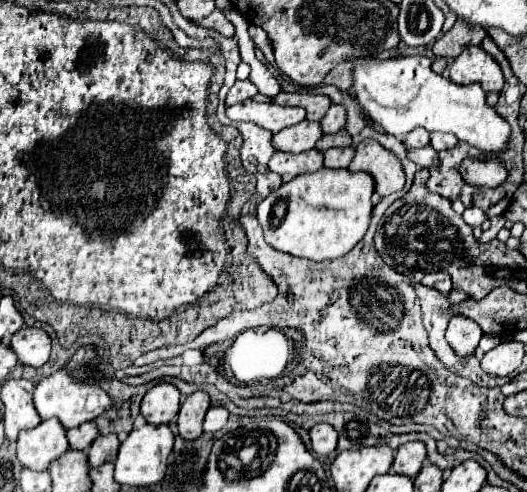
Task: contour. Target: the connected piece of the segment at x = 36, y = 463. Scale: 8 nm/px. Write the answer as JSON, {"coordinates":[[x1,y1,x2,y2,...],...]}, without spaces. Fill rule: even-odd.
{"coordinates":[[54,417,52,419,46,419,42,421,38,427,34,429,24,429,20,435,18,435,18,459,24,467,30,467,30,469,48,469,48,465,64,455,68,451,68,439,66,439,66,429,60,427,60,421,56,421]]}

